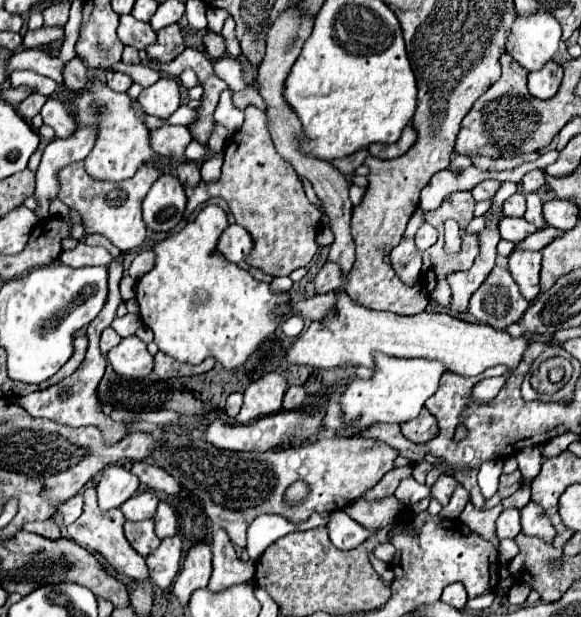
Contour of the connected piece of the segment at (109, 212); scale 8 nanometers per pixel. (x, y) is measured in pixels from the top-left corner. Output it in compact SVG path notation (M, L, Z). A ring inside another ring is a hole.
M83 161L71 163L59 171L59 199L69 205L73 211L81 215L85 237L99 233L107 237L121 251L131 251L145 241L145 223L141 217L141 203L151 189L151 185L159 179L159 171L151 163L143 163L131 179L125 181L97 181L91 179L85 171Z

